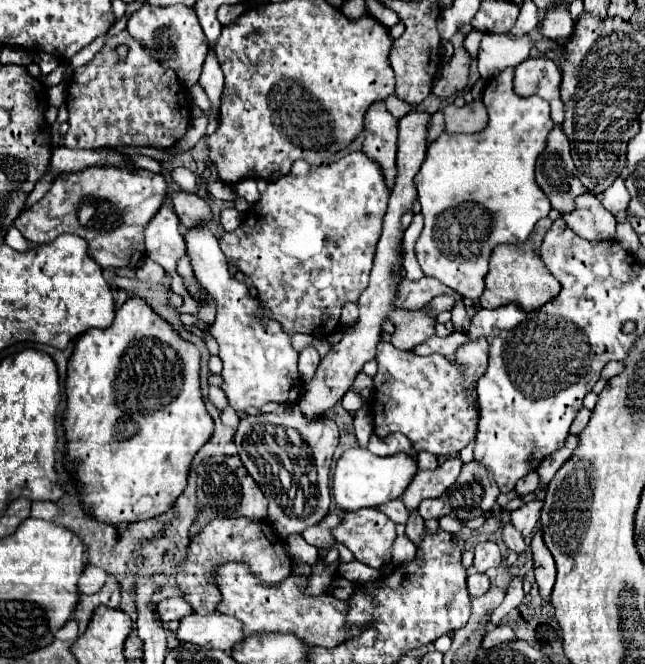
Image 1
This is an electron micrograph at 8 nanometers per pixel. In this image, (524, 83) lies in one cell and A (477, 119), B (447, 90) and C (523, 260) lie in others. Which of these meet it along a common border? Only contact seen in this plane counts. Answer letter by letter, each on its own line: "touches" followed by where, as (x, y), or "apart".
A: apart
B: apart
C: apart

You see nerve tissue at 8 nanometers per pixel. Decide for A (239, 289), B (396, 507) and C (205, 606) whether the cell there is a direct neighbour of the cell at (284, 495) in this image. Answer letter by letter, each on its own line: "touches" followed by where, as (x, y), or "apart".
A: touches (288, 402)
B: apart
C: touches (274, 530)

